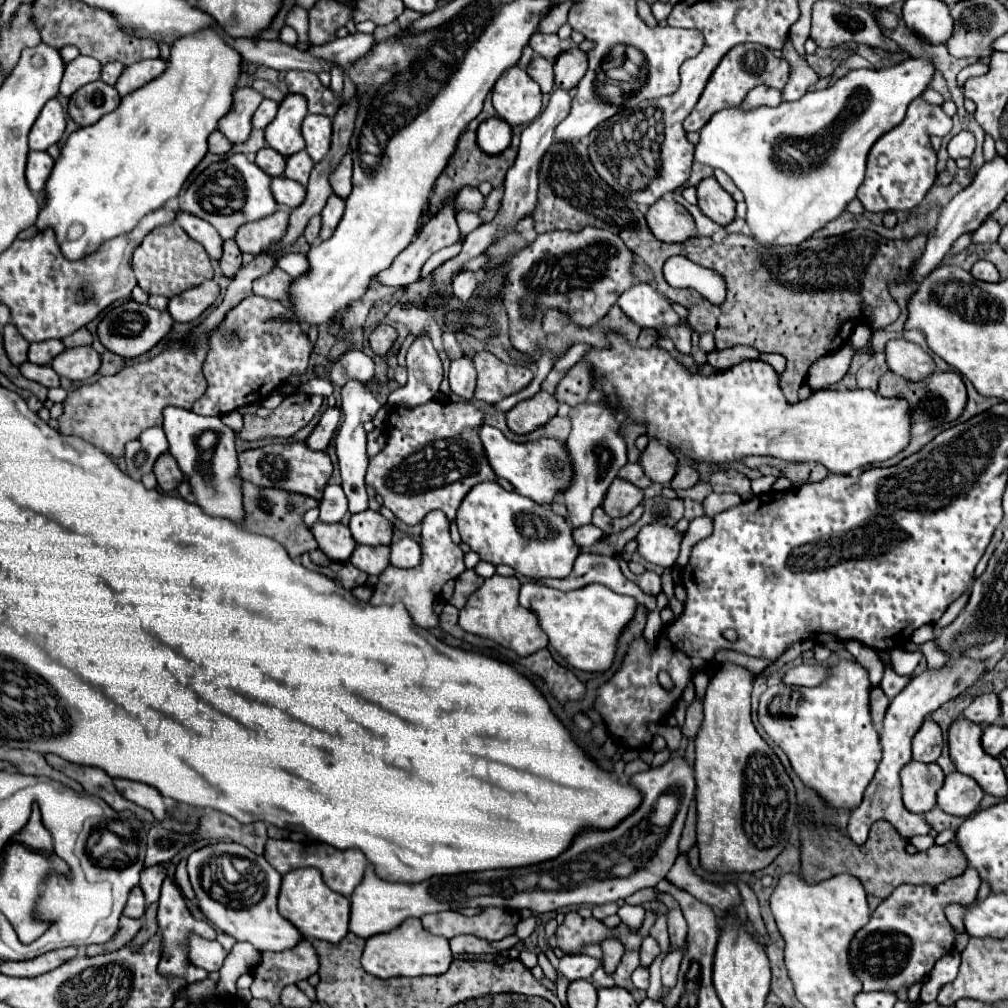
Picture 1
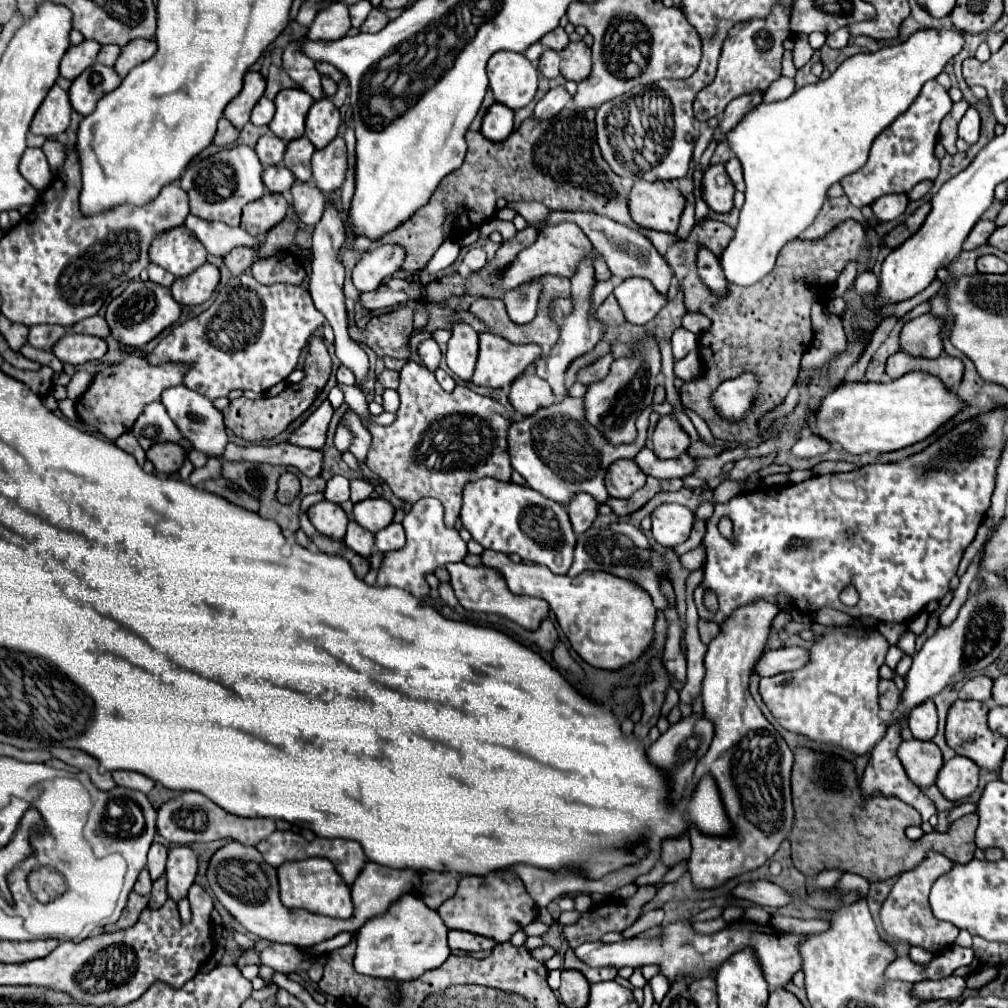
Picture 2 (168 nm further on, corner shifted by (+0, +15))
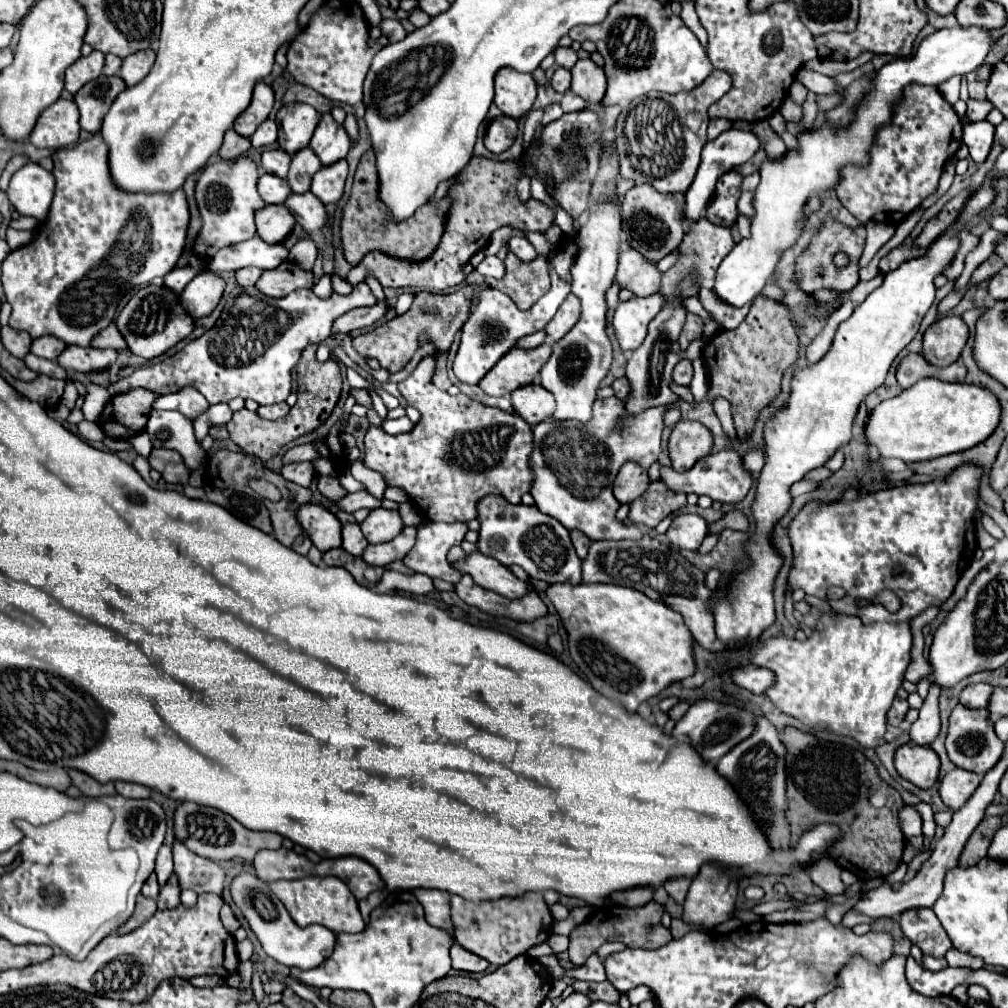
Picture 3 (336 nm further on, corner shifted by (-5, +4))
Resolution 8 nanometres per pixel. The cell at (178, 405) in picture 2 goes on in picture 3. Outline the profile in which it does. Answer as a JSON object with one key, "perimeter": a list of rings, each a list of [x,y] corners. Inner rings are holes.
{"perimeter":[[[186,385],[186,387],[182,387],[176,393],[162,395],[162,397],[158,397],[154,401],[154,409],[176,409],[176,411],[186,413],[186,417],[190,417],[190,419],[196,419],[198,415],[202,415],[208,407],[210,407],[210,403],[192,385]]]}

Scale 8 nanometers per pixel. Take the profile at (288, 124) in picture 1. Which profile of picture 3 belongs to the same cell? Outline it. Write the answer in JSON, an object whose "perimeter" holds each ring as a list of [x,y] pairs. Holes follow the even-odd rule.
{"perimeter":[[[304,103],[284,105],[276,113],[278,145],[290,155],[308,147],[318,121],[320,121],[320,113],[310,105]]]}

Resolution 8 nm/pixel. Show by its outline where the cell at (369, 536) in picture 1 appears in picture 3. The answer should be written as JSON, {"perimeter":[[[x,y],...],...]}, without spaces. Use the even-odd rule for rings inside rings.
{"perimeter":[[[378,507],[370,511],[368,519],[362,521],[360,529],[368,539],[368,543],[386,543],[392,541],[404,529],[404,523],[398,511],[388,511],[384,507]]]}

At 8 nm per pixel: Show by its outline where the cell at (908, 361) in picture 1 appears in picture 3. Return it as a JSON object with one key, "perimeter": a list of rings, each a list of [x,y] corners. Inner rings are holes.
{"perimeter":[[[944,317],[926,331],[922,355],[932,365],[952,365],[960,357],[968,335],[970,329],[962,317]]]}

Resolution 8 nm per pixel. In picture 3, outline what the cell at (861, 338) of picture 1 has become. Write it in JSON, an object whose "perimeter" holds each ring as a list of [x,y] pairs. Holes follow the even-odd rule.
{"perimeter":[[[988,229],[988,231],[980,237],[978,247],[966,257],[964,271],[962,271],[962,275],[956,279],[954,287],[966,287],[966,283],[968,283],[972,271],[992,255],[992,251],[994,251],[994,243],[998,243],[998,239],[1004,239],[1004,237],[1006,237],[1006,235],[1002,235],[1002,233],[994,231],[994,229]]]}

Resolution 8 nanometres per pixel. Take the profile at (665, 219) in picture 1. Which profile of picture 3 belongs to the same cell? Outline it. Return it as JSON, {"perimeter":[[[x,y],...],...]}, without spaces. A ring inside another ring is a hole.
{"perimeter":[[[642,183],[632,187],[622,201],[622,231],[626,235],[628,245],[642,253],[646,261],[658,263],[668,253],[676,251],[684,237],[686,219],[684,219],[684,195],[682,193],[670,193],[662,195],[658,193],[650,183]]]}

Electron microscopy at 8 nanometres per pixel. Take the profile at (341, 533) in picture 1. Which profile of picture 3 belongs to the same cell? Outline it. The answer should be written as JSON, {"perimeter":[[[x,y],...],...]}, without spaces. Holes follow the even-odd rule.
{"perimeter":[[[306,503],[296,509],[296,519],[306,531],[306,535],[310,537],[312,545],[318,547],[318,551],[326,553],[342,545],[342,539],[340,539],[342,525],[336,519],[336,515],[330,513],[326,507]]]}

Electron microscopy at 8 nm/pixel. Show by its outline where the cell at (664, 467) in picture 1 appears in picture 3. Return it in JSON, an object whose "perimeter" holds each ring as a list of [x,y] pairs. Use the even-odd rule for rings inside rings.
{"perimeter":[[[678,421],[670,435],[670,459],[674,471],[688,471],[694,463],[712,453],[714,437],[708,427],[698,421]]]}

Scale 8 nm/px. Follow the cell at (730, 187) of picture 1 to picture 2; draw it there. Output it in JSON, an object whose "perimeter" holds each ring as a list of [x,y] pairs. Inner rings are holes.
{"perimeter":[[[737,158],[727,160],[727,162],[725,162],[725,170],[727,170],[729,178],[733,180],[735,188],[743,192],[743,190],[745,190],[745,184],[743,184],[743,174],[741,174],[741,164],[739,164],[739,160],[737,160]]]}

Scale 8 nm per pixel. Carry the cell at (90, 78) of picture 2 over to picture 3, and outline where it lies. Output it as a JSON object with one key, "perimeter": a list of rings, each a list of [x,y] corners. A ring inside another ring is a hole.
{"perimeter":[[[100,75],[98,79],[86,83],[82,91],[74,97],[78,109],[80,109],[80,125],[84,131],[98,133],[102,127],[102,119],[108,113],[114,99],[126,89],[126,83],[122,77],[106,77]]]}

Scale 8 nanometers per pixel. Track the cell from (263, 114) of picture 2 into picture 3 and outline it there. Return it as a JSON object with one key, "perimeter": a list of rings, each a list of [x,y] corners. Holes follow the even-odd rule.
{"perimeter":[[[266,119],[266,121],[256,129],[256,133],[250,137],[250,141],[252,141],[254,147],[272,145],[272,143],[276,143],[276,133],[278,133],[278,125],[276,125],[272,119]]]}

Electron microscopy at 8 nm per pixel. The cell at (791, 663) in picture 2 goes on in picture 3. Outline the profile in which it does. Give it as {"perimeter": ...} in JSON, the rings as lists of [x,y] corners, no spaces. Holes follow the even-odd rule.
{"perimeter":[[[744,665],[732,669],[730,677],[738,687],[748,689],[752,693],[764,693],[764,689],[770,687],[770,683],[774,683],[774,673],[756,665]]]}

